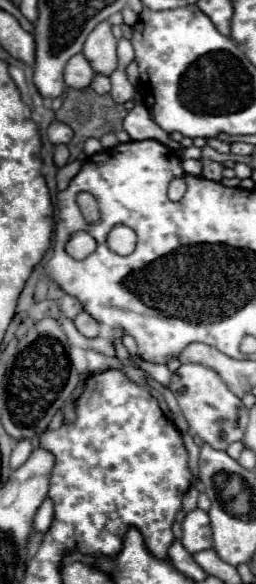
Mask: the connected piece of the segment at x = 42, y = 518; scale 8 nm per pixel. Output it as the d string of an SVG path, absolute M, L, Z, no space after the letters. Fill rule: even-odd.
M47 497L36 512L34 530L39 533L45 533L50 528L52 520L53 502Z

